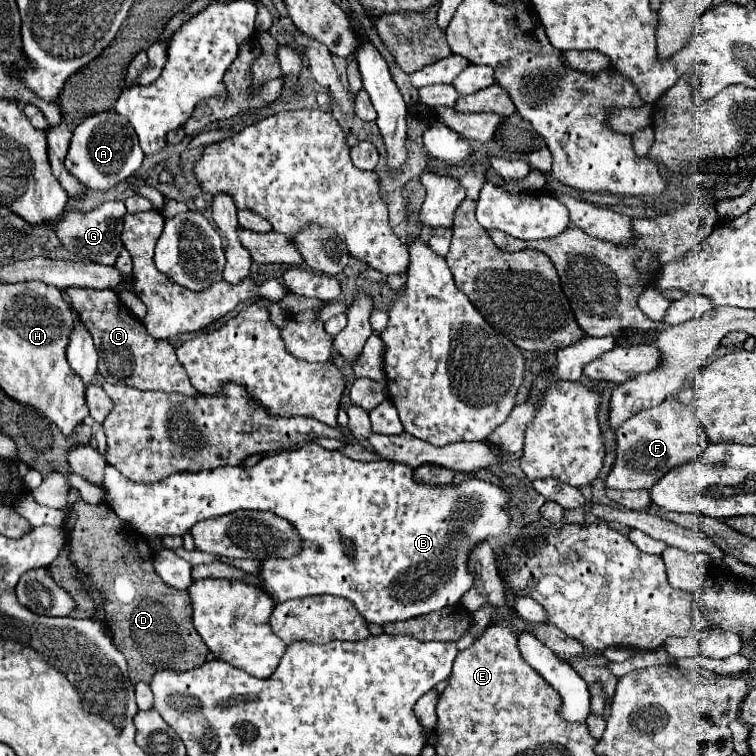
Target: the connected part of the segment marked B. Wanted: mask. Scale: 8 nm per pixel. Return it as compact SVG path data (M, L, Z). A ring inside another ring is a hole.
M305 443L293 451L265 455L253 467L223 465L199 473L181 471L149 485L129 483L117 469L106 465L105 499L137 533L155 537L183 535L197 521L239 509L271 511L297 529L301 549L289 559L269 557L261 563L257 577L263 591L277 603L309 595L339 595L353 601L357 611L369 623L377 625L405 621L459 603L459 597L471 587L471 573L467 573L467 553L471 551L471 545L509 531L509 515L505 511L509 493L491 481L475 477L457 487L429 487L415 483L413 469L407 469L405 465L391 461L353 461L339 451L327 451L315 443ZM341 539L351 539L355 543L353 557L343 553Z

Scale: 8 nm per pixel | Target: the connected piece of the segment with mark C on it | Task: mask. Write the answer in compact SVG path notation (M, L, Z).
M71 287L67 289L73 311L77 311L79 319L87 325L87 331L93 335L95 347L99 351L99 367L97 371L105 377L105 381L129 385L141 391L167 391L181 395L197 395L193 389L183 365L179 365L175 357L175 347L165 339L151 339L145 333L143 323L135 319L125 305L121 305L119 297L111 291L95 291Z

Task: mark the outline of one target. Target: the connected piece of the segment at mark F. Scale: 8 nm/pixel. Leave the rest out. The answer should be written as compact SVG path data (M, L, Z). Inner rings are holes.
M675 397L665 399L653 409L639 411L627 419L617 431L617 461L607 477L609 489L637 491L651 489L667 471L697 461L707 449L707 437L701 425L695 425L695 415Z

